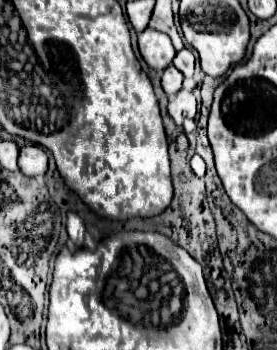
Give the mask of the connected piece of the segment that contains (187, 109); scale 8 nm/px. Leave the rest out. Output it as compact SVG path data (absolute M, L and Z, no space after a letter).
M180 90L174 98L170 98L170 104L168 104L168 114L172 116L172 120L182 126L184 120L188 118L194 118L198 112L198 100L196 96L192 94L192 90Z

